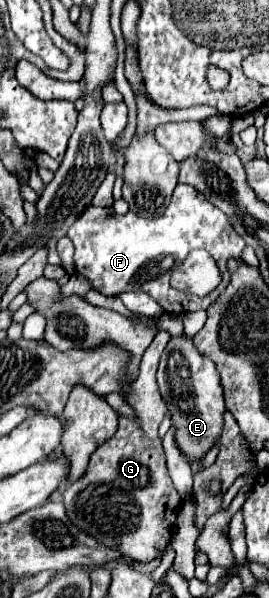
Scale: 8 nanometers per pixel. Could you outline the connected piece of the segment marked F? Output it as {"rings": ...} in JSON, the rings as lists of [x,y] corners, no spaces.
{"rings":[[[184,183],[176,185],[172,203],[160,219],[144,219],[132,211],[118,215],[112,207],[90,205],[68,229],[68,237],[74,243],[76,273],[86,277],[94,291],[106,297],[116,297],[126,291],[144,291],[166,313],[208,309],[210,303],[216,301],[214,293],[190,297],[188,293],[170,287],[172,269],[186,259],[190,249],[206,249],[222,273],[222,283],[228,285],[226,261],[230,257],[238,259],[246,245],[244,239],[236,235],[230,219],[218,207],[208,203],[200,191]]]}

